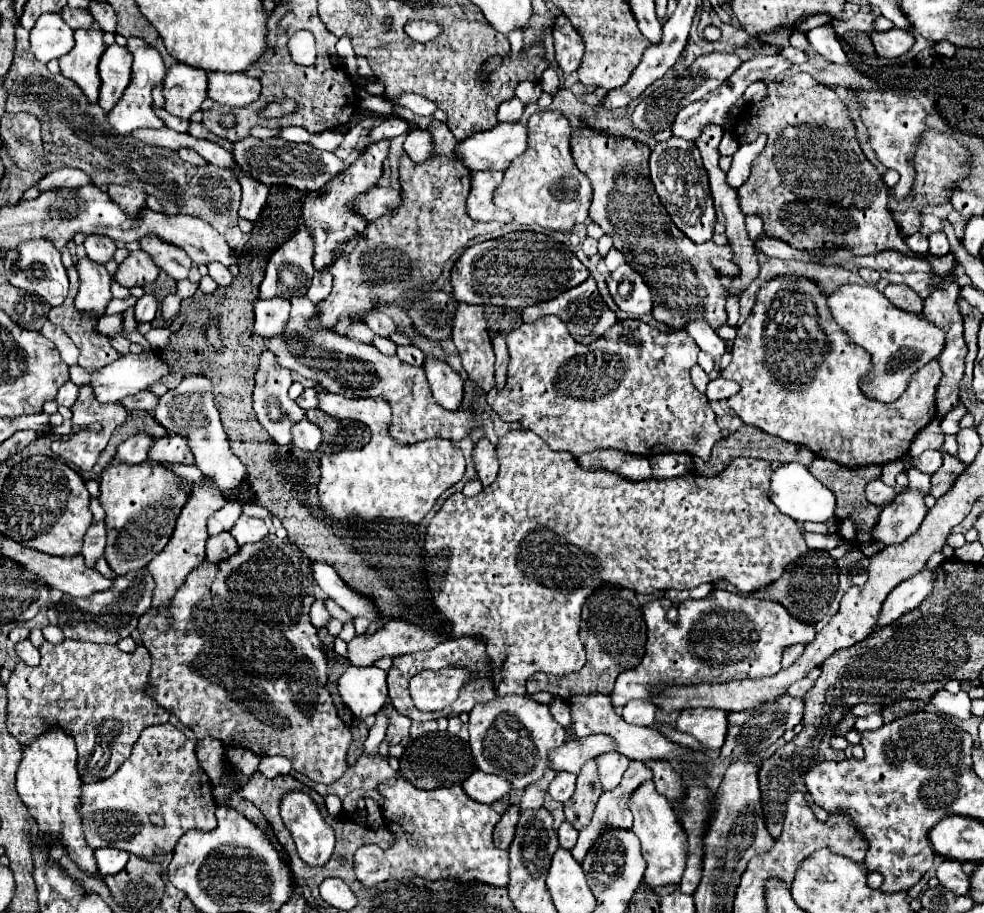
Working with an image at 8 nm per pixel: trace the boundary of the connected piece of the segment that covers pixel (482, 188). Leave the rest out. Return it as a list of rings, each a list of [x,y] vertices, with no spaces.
[[[483,170],[473,172],[471,175],[471,192],[467,198],[467,212],[473,220],[479,222],[491,222],[491,220],[499,220],[499,222],[509,223],[512,220],[508,216],[507,211],[499,210],[493,204],[493,192],[499,186],[499,182],[503,180],[503,172],[495,172],[495,170]]]

